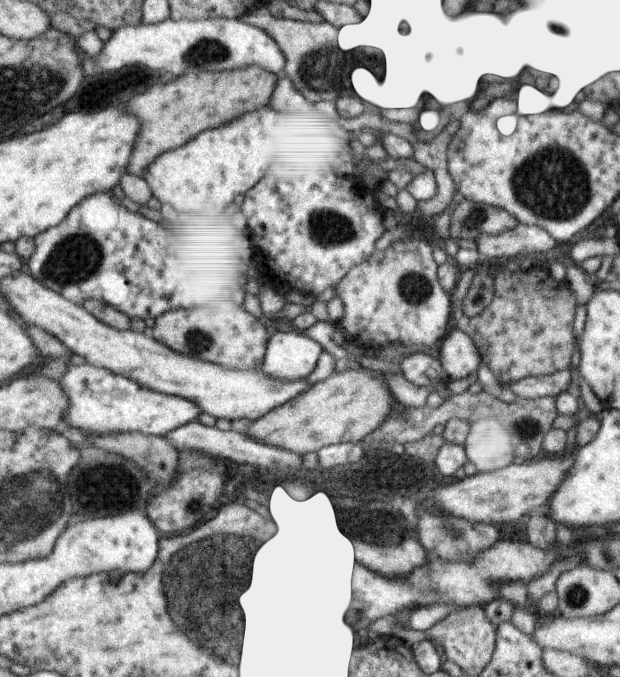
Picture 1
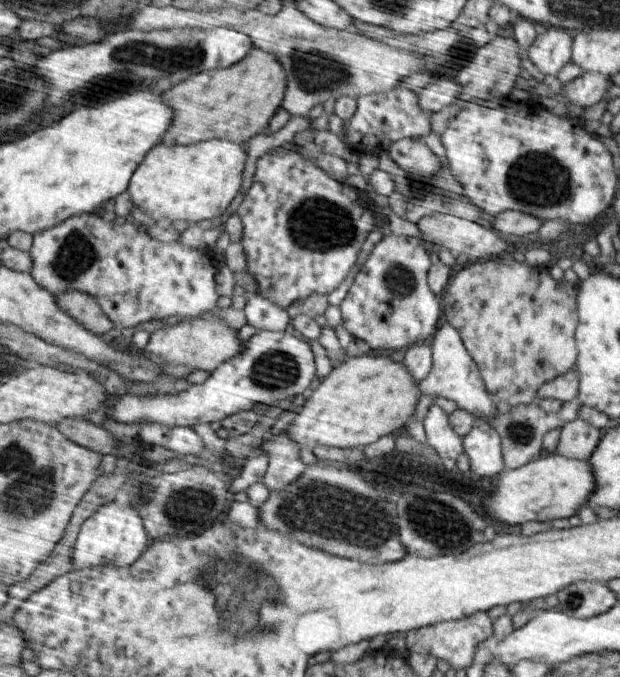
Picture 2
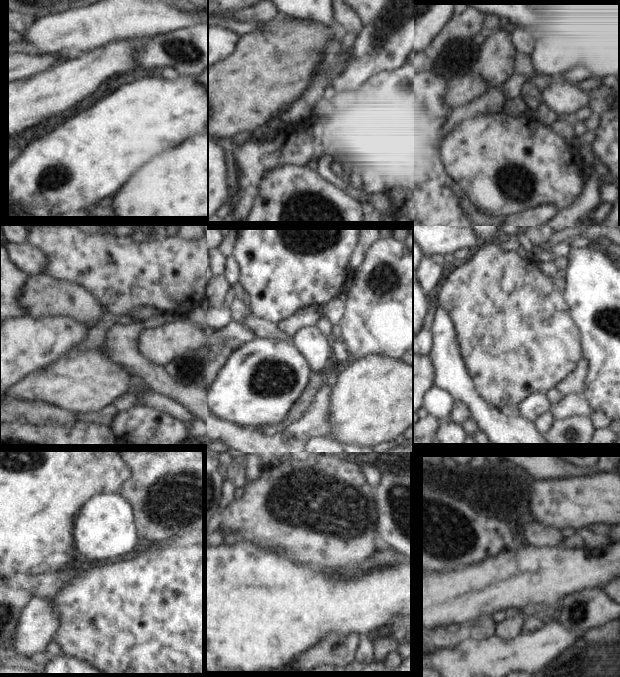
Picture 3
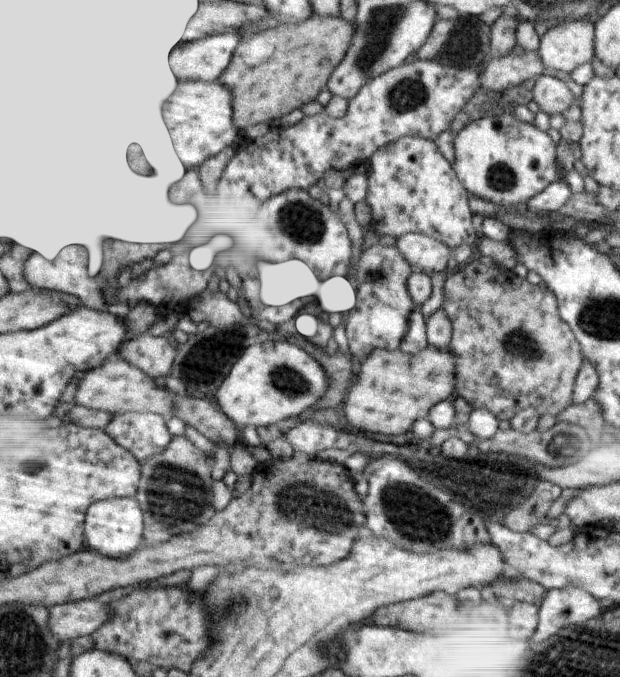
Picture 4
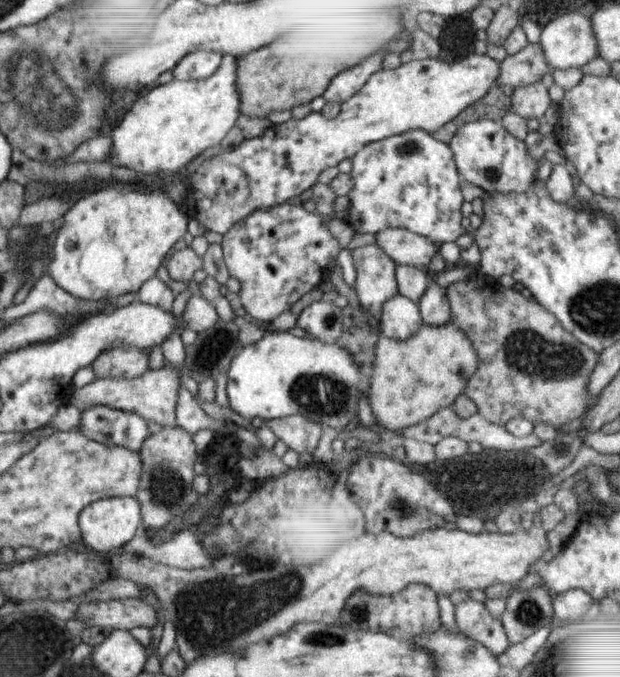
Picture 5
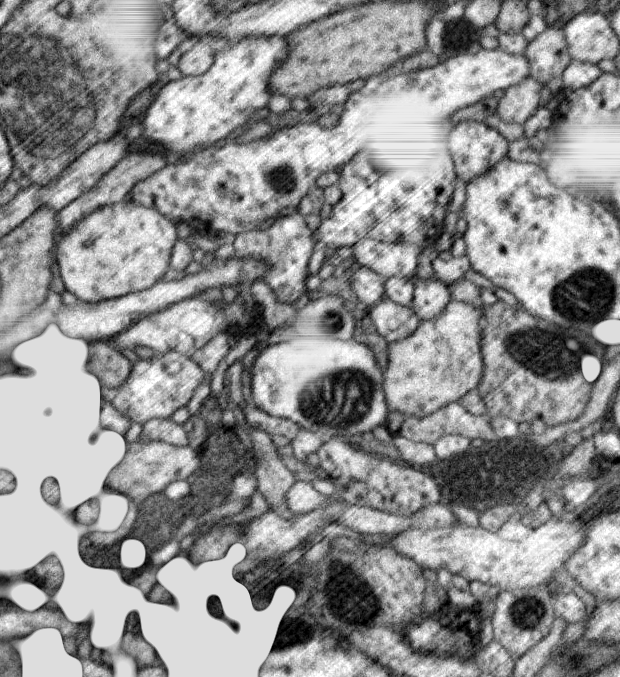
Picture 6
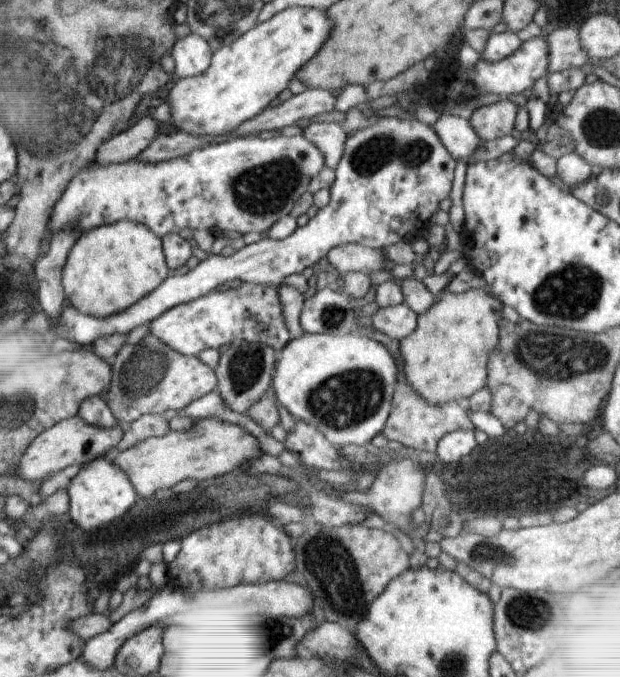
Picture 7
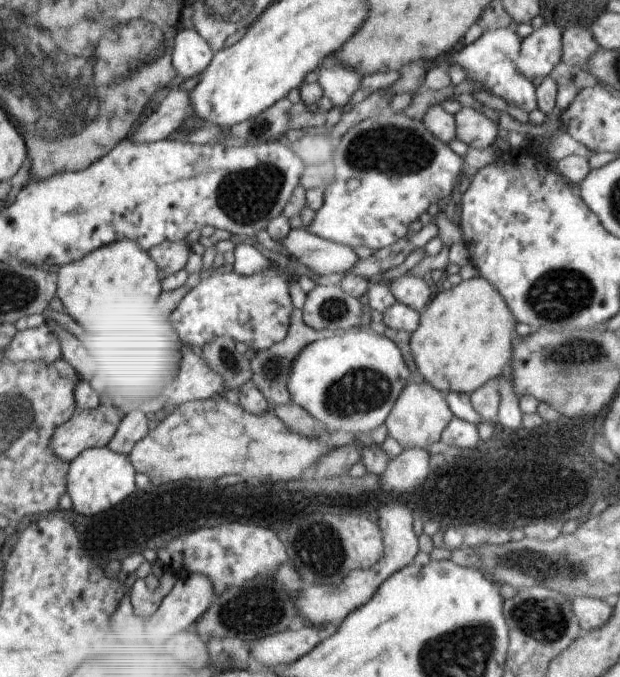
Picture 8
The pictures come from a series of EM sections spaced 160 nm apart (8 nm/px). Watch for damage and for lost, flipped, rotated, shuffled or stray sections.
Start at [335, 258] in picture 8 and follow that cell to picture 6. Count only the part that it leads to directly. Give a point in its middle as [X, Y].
[390, 261]

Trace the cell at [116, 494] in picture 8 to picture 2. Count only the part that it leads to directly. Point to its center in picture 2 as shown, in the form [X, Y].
[116, 536]

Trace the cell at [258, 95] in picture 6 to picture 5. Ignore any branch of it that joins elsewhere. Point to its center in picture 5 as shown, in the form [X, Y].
[168, 128]

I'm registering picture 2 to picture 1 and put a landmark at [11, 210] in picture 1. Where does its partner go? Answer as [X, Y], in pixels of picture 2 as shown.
[11, 210]

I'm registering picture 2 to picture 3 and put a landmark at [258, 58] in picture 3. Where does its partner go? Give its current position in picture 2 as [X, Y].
[256, 63]

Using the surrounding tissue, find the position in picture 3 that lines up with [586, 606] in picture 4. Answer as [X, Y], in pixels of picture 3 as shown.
[595, 611]

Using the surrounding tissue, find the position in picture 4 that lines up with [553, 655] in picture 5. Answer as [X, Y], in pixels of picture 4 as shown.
[549, 658]

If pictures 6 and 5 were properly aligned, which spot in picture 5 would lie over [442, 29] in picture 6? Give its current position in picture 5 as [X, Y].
[440, 29]

